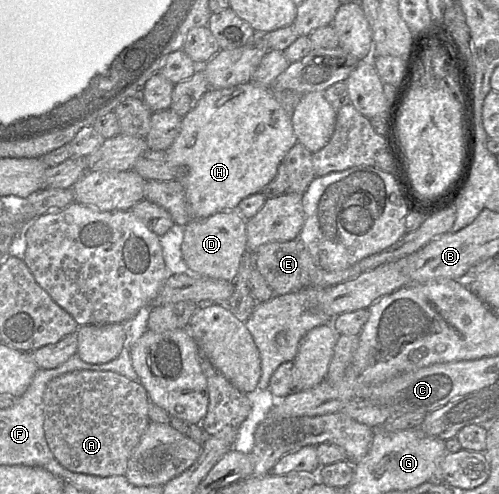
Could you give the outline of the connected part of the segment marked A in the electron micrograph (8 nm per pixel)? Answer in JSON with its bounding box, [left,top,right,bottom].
[43,371,150,477]

